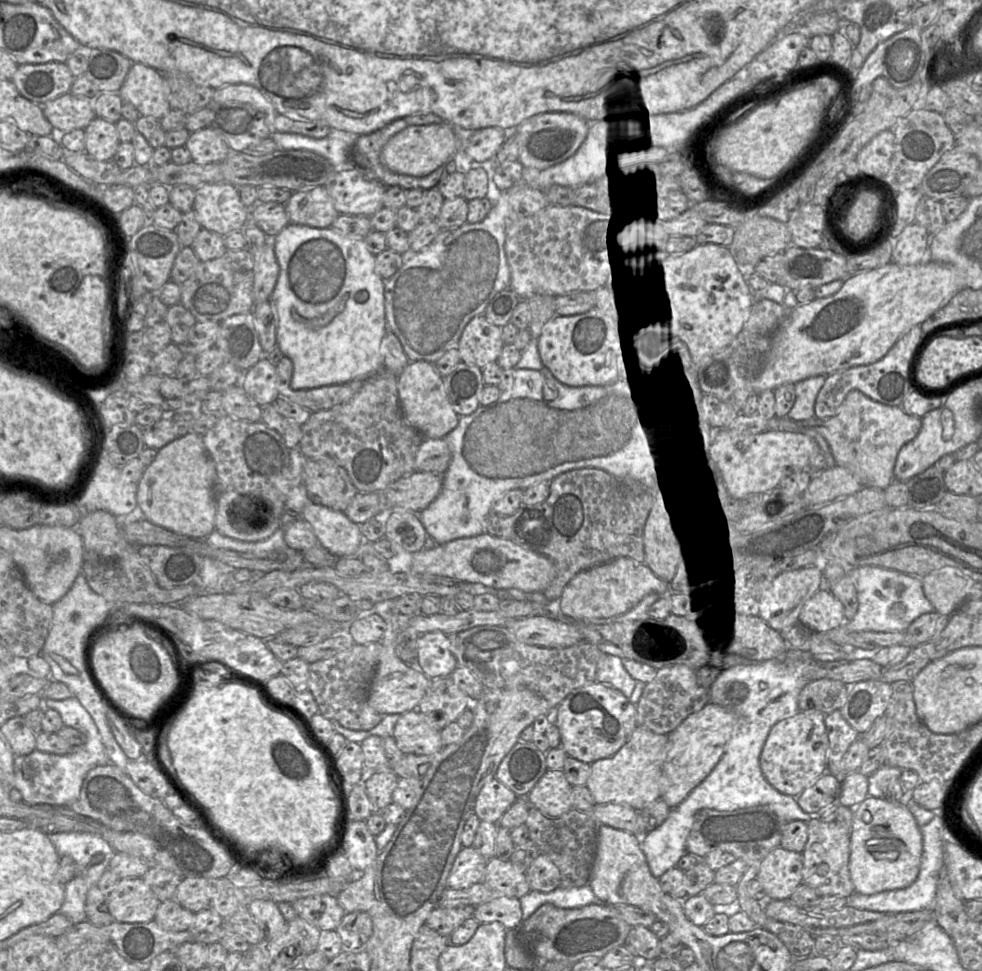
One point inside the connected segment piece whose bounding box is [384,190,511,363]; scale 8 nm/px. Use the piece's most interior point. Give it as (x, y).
(438, 289)

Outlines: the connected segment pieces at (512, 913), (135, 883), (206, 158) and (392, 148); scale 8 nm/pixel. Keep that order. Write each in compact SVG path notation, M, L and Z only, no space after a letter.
M496 896L488 902L475 906L473 918L480 924L499 922L508 931L516 930L522 923L521 904L519 899Z
M123 878L107 897L114 922L142 923L154 920L159 899L142 878Z
M209 127L191 132L184 147L200 164L223 162L231 153L223 138Z
M450 123L408 126L394 135L381 151L381 162L392 172L422 177L447 163L458 149L455 126Z

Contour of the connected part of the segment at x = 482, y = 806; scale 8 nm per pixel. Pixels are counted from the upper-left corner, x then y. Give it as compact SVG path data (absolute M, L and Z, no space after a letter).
M490 780L482 787L476 799L475 815L481 821L498 824L517 798L518 796L500 781Z

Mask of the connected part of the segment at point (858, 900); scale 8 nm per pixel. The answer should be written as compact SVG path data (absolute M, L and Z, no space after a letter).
M940 810L934 818L920 827L923 840L923 854L920 871L916 880L907 887L882 891L870 895L854 892L847 897L847 906L874 912L897 914L901 912L915 912L929 909L936 896L940 871L944 865L944 847L942 844L942 822Z

